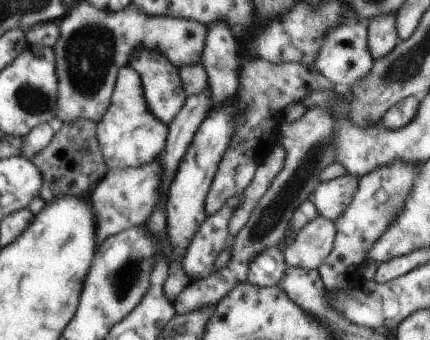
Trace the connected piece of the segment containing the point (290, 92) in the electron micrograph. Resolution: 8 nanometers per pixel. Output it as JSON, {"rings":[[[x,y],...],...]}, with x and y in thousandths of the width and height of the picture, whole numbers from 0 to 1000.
{"rings":[[[586,174],[567,185],[553,247],[553,303],[549,303],[553,338],[549,338],[540,409],[512,471],[498,538],[484,562],[484,585],[477,597],[484,632],[516,615],[537,579],[563,576],[567,559],[581,544],[598,491],[628,447],[628,435],[619,426],[619,415],[609,415],[609,403],[640,403],[633,379],[619,379],[619,374],[642,368],[637,362],[642,332],[660,321],[670,303],[693,303],[726,271],[744,265],[777,268],[781,256],[765,232],[753,232],[737,197],[726,191],[702,191],[702,185],[642,191],[609,174]]]}

